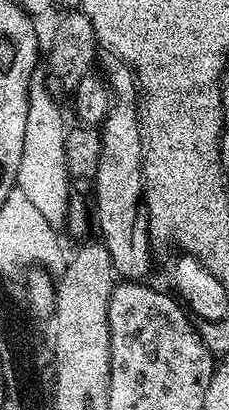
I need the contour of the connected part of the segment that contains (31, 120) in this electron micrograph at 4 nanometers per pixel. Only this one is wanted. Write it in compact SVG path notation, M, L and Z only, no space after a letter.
M37 69L34 71L33 75L30 76L29 81L29 107L28 107L28 118L25 125L22 128L22 142L24 143L24 148L21 149L21 157L20 157L20 166L19 170L17 171L17 188L24 192L24 195L27 196L29 200L31 200L32 204L35 208L39 209L40 215L43 215L44 218L48 219L48 223L50 226L54 227L55 229L61 228L65 221L67 220L68 216L68 206L70 206L72 200L72 193L69 193L68 189L70 187L70 176L68 174L68 170L66 168L66 149L65 149L65 139L68 132L67 125L64 125L64 117L62 115L62 111L59 105L56 103L57 98L55 94L52 93L50 88L47 85L47 78L45 72L43 70Z

